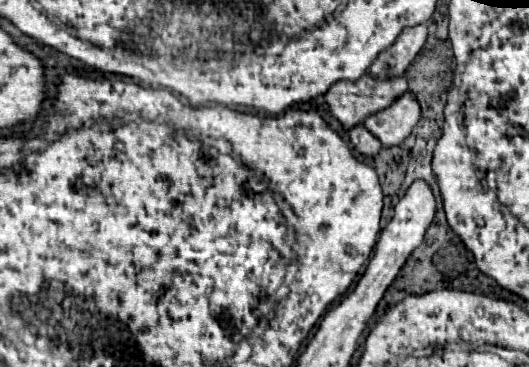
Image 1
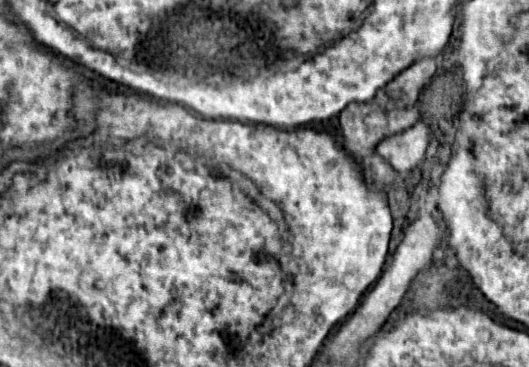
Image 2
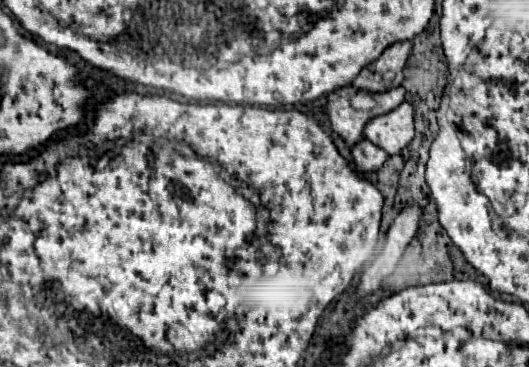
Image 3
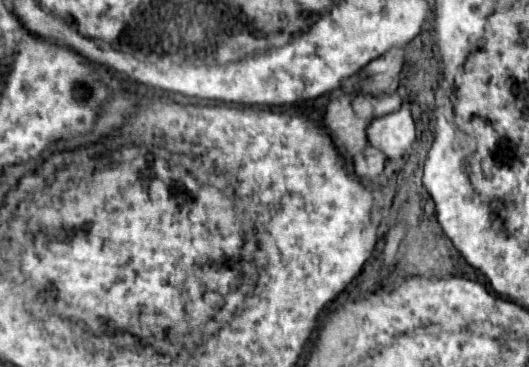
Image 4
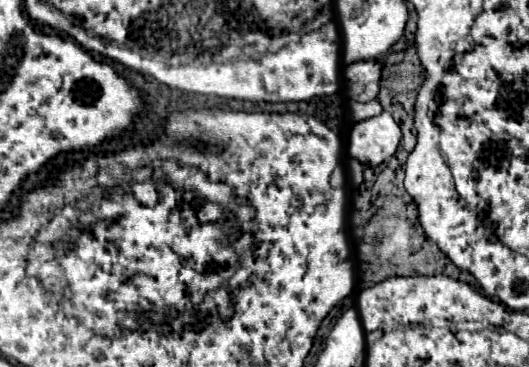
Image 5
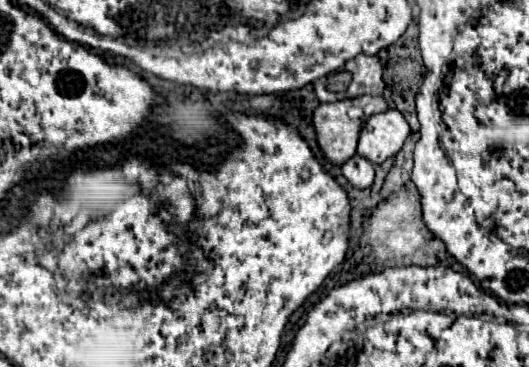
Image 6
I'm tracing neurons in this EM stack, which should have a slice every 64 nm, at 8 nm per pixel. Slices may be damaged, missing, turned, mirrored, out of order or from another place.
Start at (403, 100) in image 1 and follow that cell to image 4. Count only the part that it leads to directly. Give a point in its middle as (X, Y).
(394, 134)

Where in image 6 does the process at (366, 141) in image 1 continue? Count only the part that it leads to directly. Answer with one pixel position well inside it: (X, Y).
(360, 171)

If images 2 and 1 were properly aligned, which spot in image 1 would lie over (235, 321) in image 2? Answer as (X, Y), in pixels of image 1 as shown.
(229, 304)

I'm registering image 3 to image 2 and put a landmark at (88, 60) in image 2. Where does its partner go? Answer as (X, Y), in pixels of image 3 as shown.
(73, 49)

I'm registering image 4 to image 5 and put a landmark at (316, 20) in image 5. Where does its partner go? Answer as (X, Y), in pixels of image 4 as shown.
(299, 22)

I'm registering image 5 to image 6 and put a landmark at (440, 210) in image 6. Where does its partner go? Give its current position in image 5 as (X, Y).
(436, 217)

